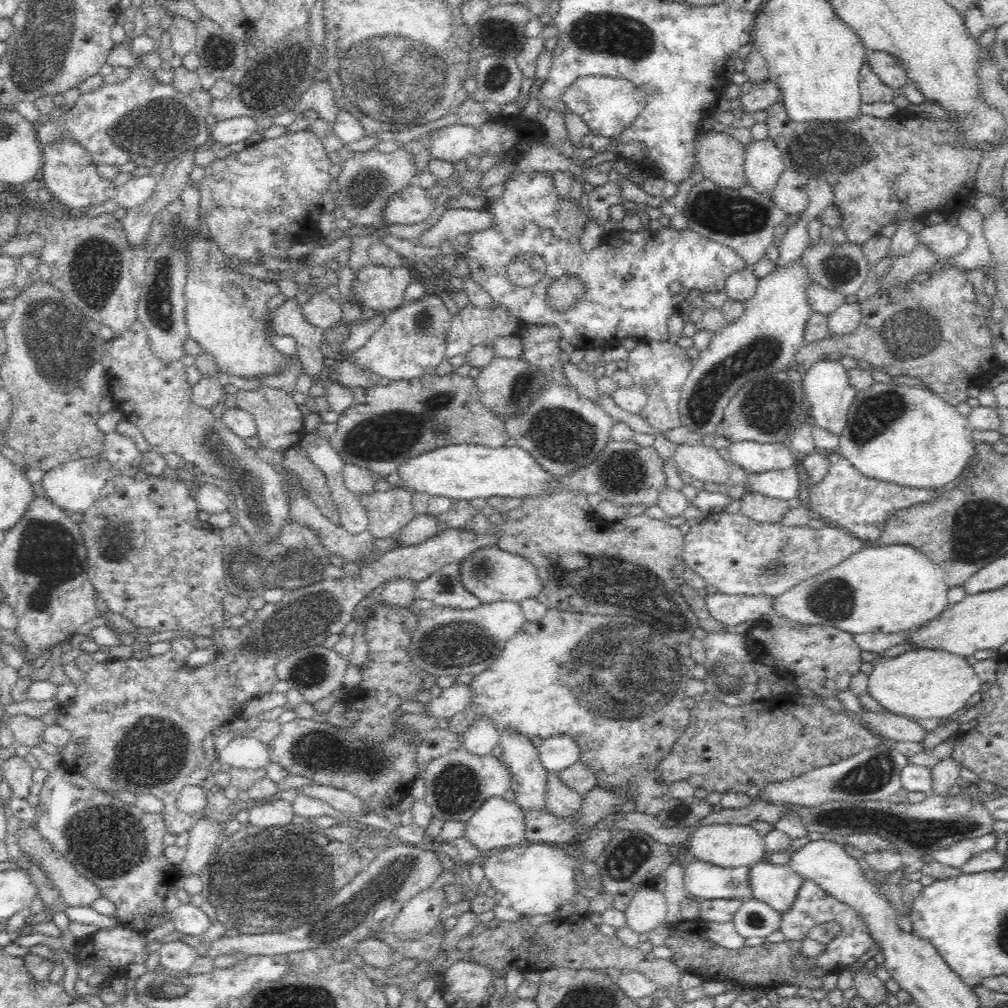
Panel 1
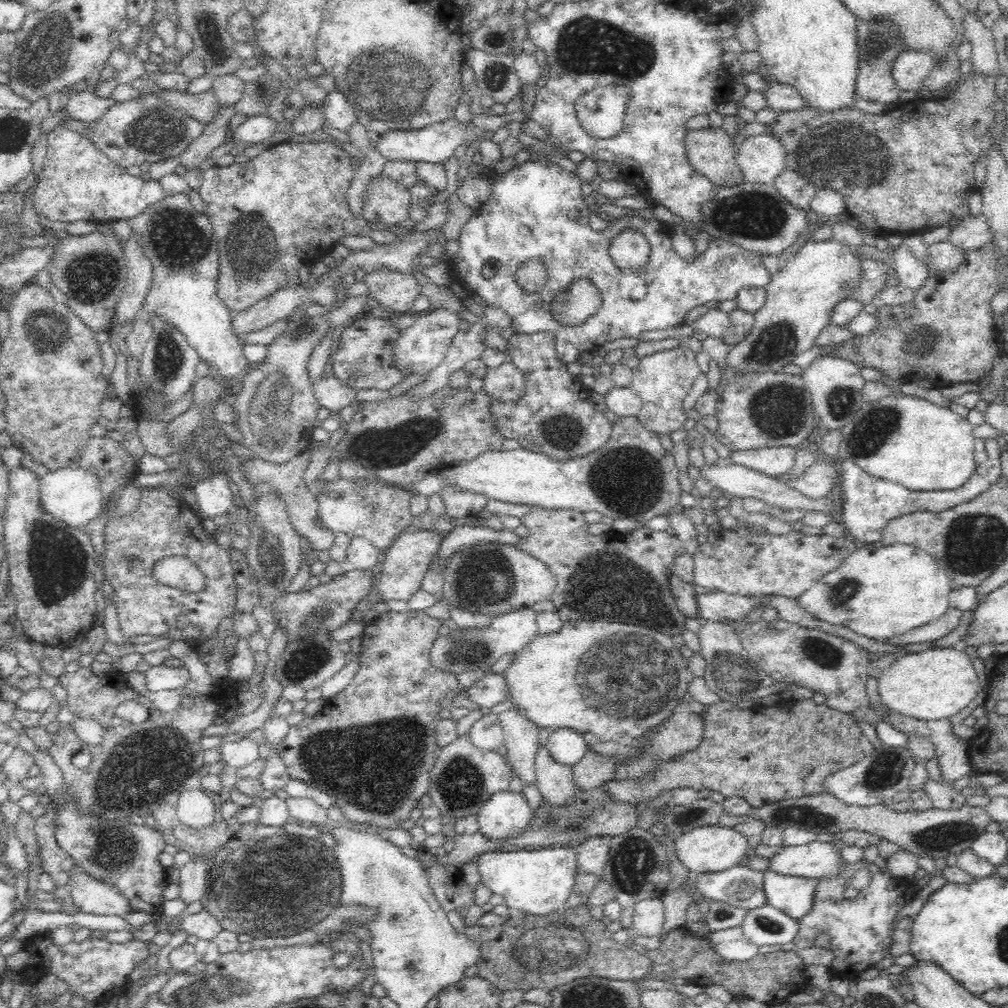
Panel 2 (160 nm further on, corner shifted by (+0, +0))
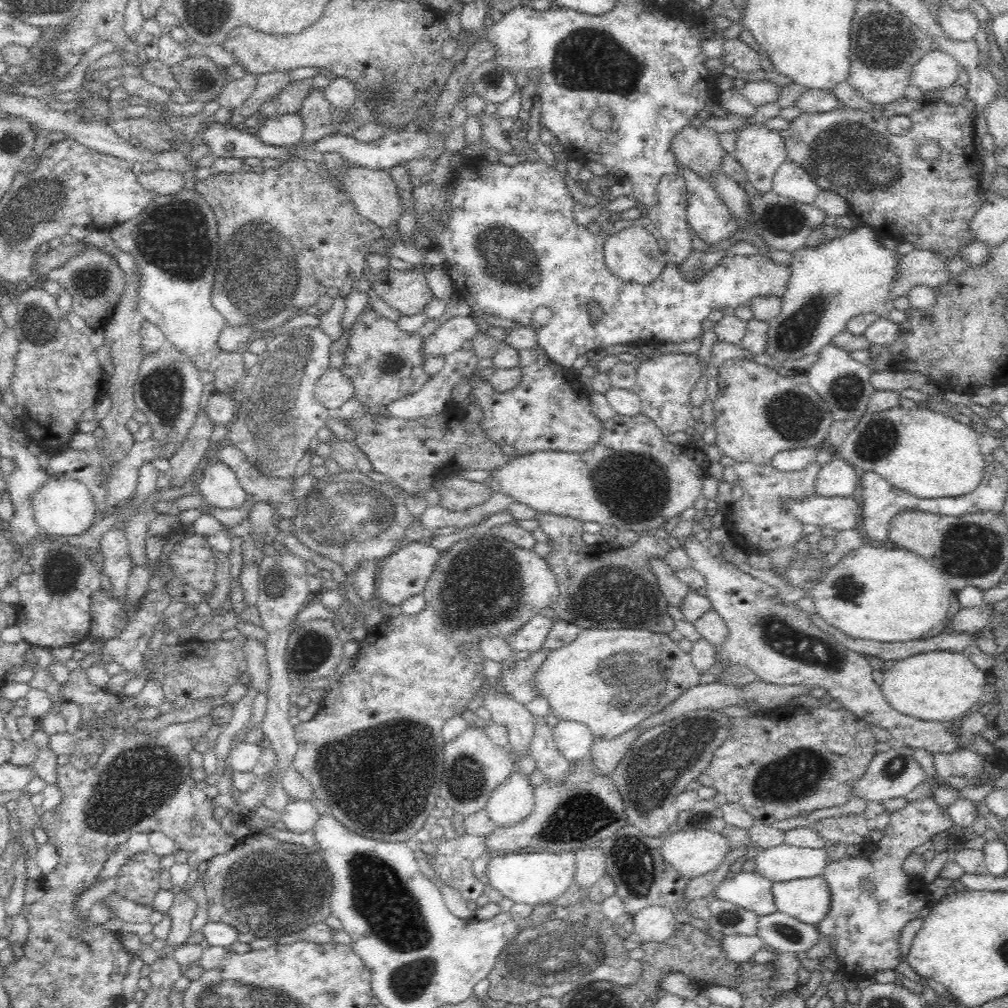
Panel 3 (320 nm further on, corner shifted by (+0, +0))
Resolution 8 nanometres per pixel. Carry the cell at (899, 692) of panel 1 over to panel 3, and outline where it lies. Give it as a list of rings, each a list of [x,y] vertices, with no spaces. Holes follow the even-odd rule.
[[[923,652],[899,660],[883,673],[880,687],[891,708],[926,722],[950,722],[961,718],[984,694],[986,672],[978,669],[964,653]]]

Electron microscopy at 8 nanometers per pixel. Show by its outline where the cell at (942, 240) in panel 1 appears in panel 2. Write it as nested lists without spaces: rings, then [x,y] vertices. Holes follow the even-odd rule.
[[[983,214],[968,216],[952,228],[948,241],[954,246],[975,251],[993,242],[993,230]]]

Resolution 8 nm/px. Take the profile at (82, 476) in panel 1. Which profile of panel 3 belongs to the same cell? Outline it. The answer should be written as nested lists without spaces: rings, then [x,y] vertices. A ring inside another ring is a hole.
[[[48,479],[42,488],[30,496],[30,507],[39,534],[52,538],[80,536],[95,525],[94,503],[90,491],[80,481]]]

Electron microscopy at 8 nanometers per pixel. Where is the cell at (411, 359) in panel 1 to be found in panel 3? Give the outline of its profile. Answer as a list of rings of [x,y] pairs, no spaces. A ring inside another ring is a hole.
[[[455,317],[441,324],[434,335],[423,339],[423,353],[429,356],[446,356],[456,352],[467,340],[480,335],[478,324],[472,317]]]

